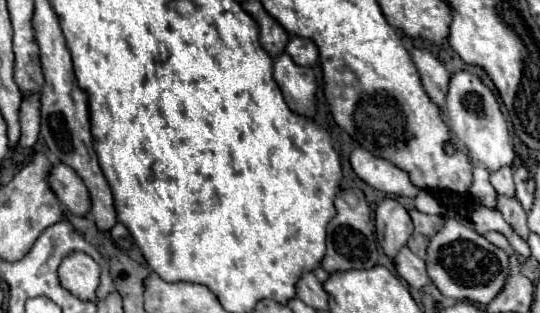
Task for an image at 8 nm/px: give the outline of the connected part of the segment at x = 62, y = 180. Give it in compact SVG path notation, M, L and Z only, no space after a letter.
M58 162L50 176L48 182L52 190L56 192L58 200L74 214L74 216L86 216L90 212L90 194L88 188L84 186L82 178L66 164Z

